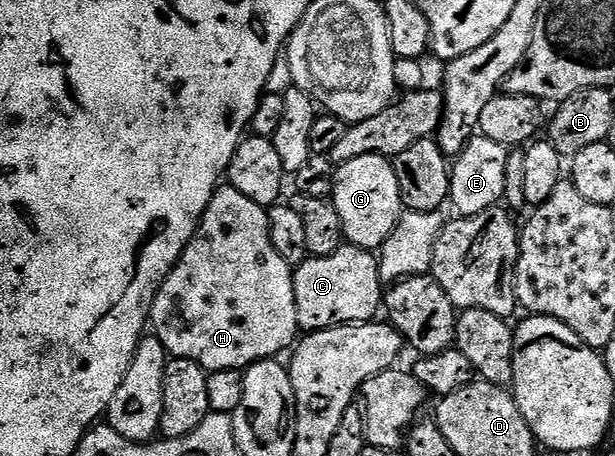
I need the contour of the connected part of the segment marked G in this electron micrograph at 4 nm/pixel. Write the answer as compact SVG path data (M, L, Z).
M361 155L339 166L330 200L338 211L338 219L342 219L345 242L369 251L379 250L386 243L402 214L398 175L392 161L382 155Z

